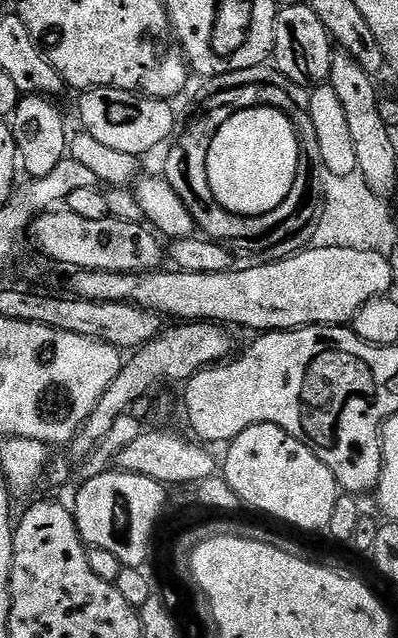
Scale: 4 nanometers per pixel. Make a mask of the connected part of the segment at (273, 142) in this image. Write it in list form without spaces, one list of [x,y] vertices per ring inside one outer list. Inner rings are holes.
[[[267,106],[240,107],[217,130],[217,138],[209,146],[205,178],[213,190],[213,198],[238,216],[260,216],[277,210],[301,176],[299,132],[294,122],[279,108],[263,107]]]

